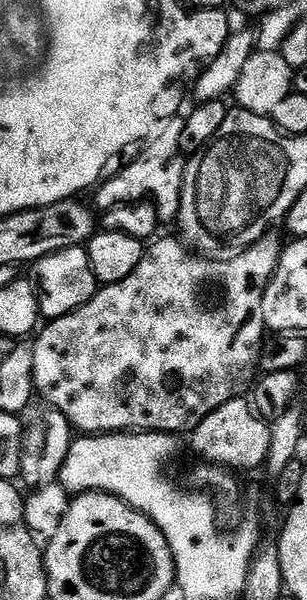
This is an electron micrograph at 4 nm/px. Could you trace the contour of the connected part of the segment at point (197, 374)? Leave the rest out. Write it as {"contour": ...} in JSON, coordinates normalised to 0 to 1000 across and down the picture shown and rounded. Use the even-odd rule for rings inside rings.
{"contour":[[[906,380],[857,382],[857,390],[805,417],[788,417],[779,423],[730,432],[726,437],[681,437],[671,430],[642,430],[638,425],[619,423],[622,412],[603,402],[593,405],[567,397],[518,395],[498,405],[505,410],[492,417],[485,412],[466,422],[463,437],[443,447],[443,453],[430,453],[430,460],[362,477],[336,475],[296,503],[244,517],[238,523],[153,535],[134,545],[121,558],[124,570],[107,572],[114,652],[134,662],[140,657],[163,668],[160,675],[192,683],[228,702],[244,718],[280,727],[316,727],[336,720],[524,720],[580,727],[590,725],[590,717],[629,718],[632,712],[648,710],[681,690],[704,687],[762,663],[798,658],[831,635],[840,592],[853,588],[853,572],[870,555],[853,518],[853,495],[866,485],[866,472],[893,458],[893,450],[906,443],[906,428],[925,415],[922,385],[899,382]]]}

